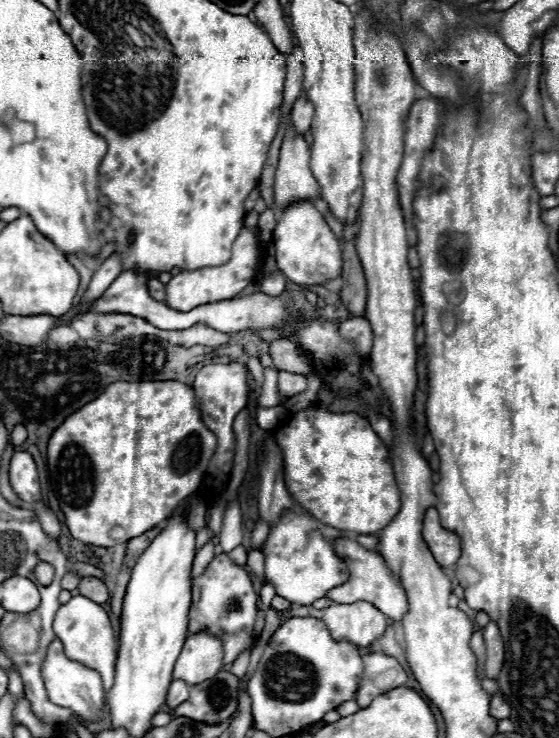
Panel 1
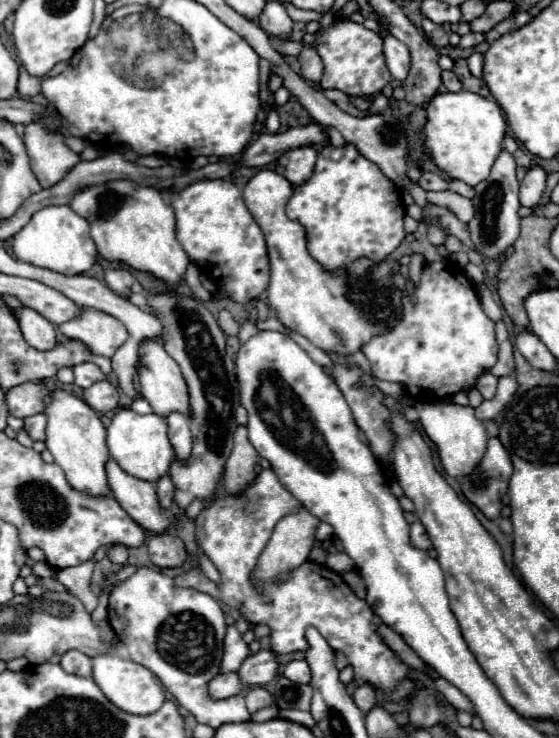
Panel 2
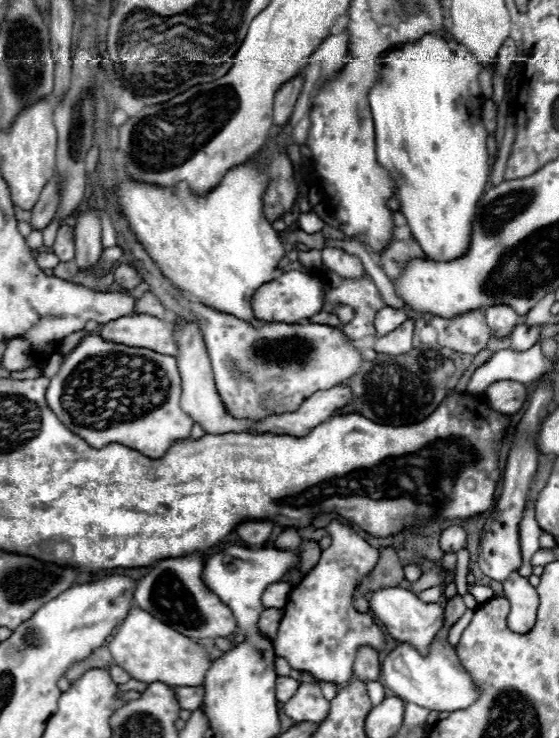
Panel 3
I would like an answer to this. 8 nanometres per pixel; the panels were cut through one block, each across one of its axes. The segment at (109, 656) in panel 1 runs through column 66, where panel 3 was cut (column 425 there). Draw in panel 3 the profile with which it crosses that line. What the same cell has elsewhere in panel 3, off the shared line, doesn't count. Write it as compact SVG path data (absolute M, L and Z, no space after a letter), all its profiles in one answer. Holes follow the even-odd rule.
M382 588L374 594L368 594L368 600L370 600L370 610L374 612L374 616L378 620L382 620L382 624L386 626L388 634L394 640L412 644L424 656L430 652L430 644L432 644L434 636L444 626L444 606L442 604L422 602L416 594L412 594L404 588Z

